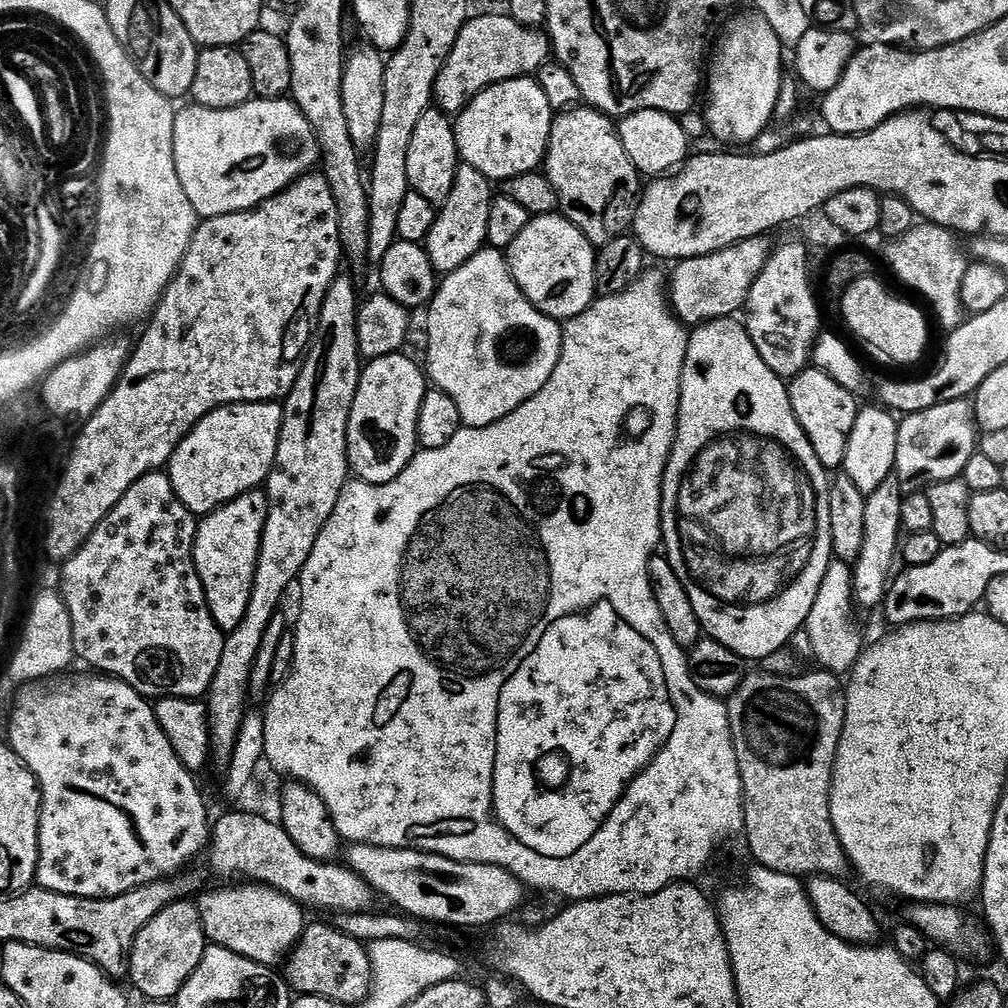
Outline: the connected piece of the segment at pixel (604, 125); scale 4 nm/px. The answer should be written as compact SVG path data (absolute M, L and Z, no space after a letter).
M574 106L570 109L561 111L552 121L551 134L548 138L548 150L544 161L544 173L551 185L554 186L557 207L559 208L561 215L564 215L572 225L578 226L578 228L586 234L587 240L592 243L593 247L604 247L615 237L621 236L629 231L635 216L635 205L642 190L642 183L640 184L642 178L637 168L630 162L629 155L625 153L625 147L622 146L617 125L611 117L608 117L603 112L596 110L591 106Z

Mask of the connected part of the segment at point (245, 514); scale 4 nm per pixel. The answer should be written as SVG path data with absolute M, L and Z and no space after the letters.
M257 490L223 504L197 523L192 556L196 560L198 578L204 587L210 614L225 634L235 630L246 614L246 606L250 606L250 590L254 586L267 517L268 497L263 491Z

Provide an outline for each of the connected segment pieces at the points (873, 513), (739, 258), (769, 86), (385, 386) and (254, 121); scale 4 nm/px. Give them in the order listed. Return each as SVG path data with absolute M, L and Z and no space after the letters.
M890 475L878 490L867 493L866 496L866 538L862 542L862 554L857 558L852 568L852 591L857 605L865 604L872 608L883 605L886 589L890 584L888 570L892 566L892 558L895 559L898 550L898 539L901 537L902 529L900 519L902 518L902 502L905 493L900 486L900 479Z
M767 235L755 236L749 240L739 240L737 244L731 244L729 248L723 248L717 252L711 252L709 256L695 256L689 260L681 260L670 272L670 300L674 305L674 311L685 325L699 326L707 320L722 320L737 315L736 311L745 307L748 299L748 291L754 286L758 274L766 266L769 256L772 255L773 245L768 245Z
M756 10L749 11L734 17L725 26L716 44L716 53L713 56L711 53L706 68L708 105L703 106L702 113L707 131L724 146L748 144L758 139L764 127L773 123L779 96L785 45L781 44L766 18Z
M404 355L369 360L360 374L348 419L348 467L368 484L385 484L398 478L418 451L418 410L422 410L426 372Z
M253 98L245 104L239 104L233 108L203 108L198 103L193 103L192 108L180 108L174 122L174 166L178 170L178 182L182 182L182 190L186 190L186 198L190 198L190 206L194 206L197 217L207 218L209 216L221 216L231 212L244 212L248 208L257 208L263 200L269 200L277 196L283 188L288 187L293 181L299 179L304 173L317 167L320 158L320 148L316 145L316 136L312 128L306 122L299 108L292 103L291 99L281 98L279 100L261 100Z

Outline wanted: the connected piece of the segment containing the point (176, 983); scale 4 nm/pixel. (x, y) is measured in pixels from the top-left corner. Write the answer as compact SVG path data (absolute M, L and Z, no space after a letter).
M177 902L166 906L138 934L132 947L130 980L148 1000L172 1000L202 962L206 937L199 907Z

